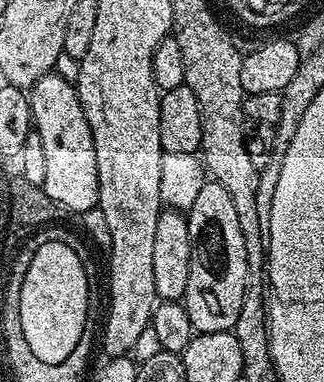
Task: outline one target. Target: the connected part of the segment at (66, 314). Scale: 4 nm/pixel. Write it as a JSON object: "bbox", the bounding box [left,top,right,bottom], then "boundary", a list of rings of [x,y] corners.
{"bbox":[20,244,89,362],"boundary":[[[47,244],[39,246],[34,258],[30,258],[30,266],[20,283],[20,321],[22,334],[26,334],[26,342],[34,355],[42,358],[42,362],[59,362],[60,356],[70,356],[74,346],[78,345],[76,336],[86,336],[88,324],[88,292],[89,269],[84,269],[80,261],[81,253],[70,246]]]}

